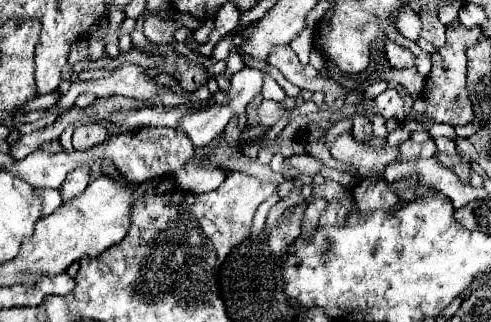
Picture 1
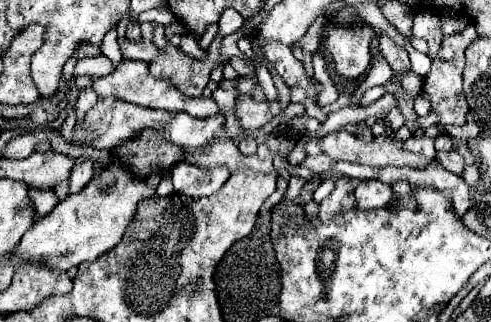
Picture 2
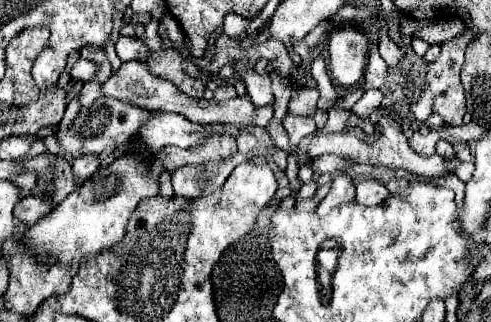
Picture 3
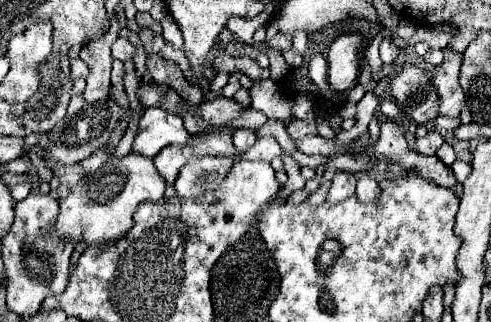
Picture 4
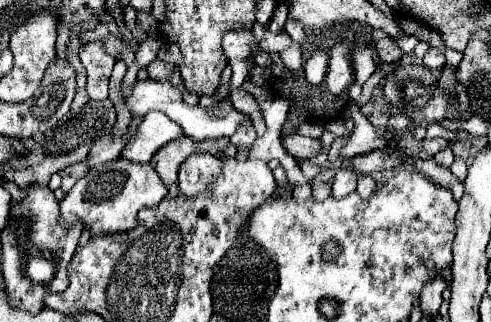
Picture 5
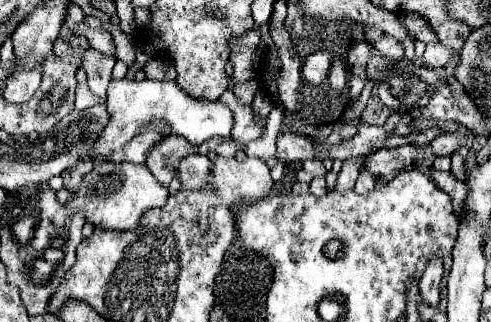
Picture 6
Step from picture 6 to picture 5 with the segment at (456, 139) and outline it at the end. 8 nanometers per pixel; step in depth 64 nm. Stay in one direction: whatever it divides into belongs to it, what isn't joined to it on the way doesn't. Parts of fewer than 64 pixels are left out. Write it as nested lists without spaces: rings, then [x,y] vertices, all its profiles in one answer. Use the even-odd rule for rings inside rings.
[[[446,138],[422,140],[422,144],[424,144],[424,150],[426,150],[428,154],[436,154],[436,152],[440,152],[440,150],[444,150],[444,148],[450,148],[450,146],[452,146],[452,142],[450,142],[450,140],[446,140]]]

